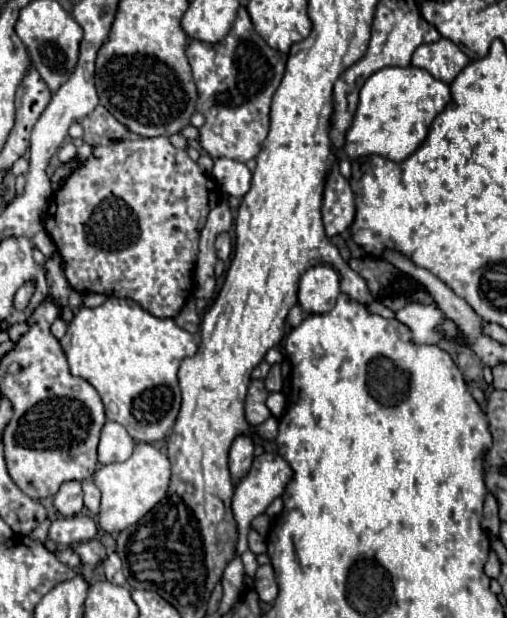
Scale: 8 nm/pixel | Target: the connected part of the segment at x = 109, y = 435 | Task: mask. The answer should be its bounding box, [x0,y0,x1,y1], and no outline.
[98,421,134,463]

